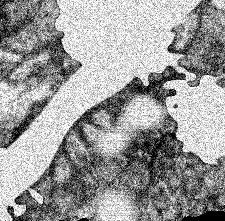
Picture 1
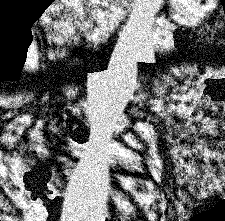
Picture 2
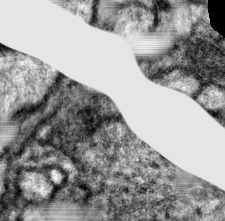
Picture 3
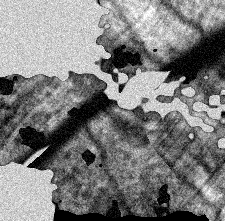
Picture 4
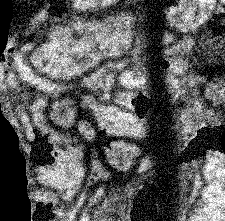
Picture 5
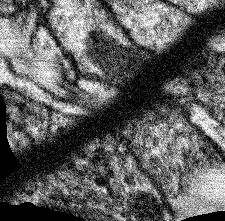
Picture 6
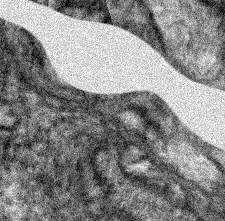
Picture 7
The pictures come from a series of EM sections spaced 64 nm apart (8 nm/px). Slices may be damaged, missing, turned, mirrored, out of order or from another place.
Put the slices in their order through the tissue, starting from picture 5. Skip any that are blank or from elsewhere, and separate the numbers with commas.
5, 2, 3, 1, 7, 4, 6

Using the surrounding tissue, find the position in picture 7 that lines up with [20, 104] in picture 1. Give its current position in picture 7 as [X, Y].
[185, 171]

